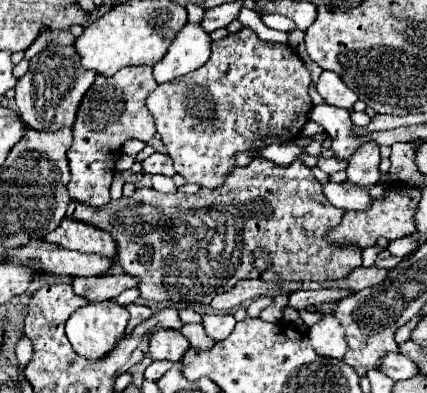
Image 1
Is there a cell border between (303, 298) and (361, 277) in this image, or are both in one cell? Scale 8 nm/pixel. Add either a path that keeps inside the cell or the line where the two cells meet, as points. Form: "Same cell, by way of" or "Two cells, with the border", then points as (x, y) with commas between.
Two cells, with the border (299, 290), (322, 290), (322, 288), (337, 288), (340, 290), (353, 291), (353, 293)

